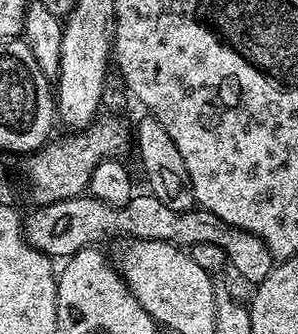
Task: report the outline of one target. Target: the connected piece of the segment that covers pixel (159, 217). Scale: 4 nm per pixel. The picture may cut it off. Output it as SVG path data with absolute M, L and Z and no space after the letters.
M89 193L68 197L64 201L44 203L35 206L30 216L25 216L22 233L37 251L58 261L65 261L86 247L100 245L104 239L110 239L113 235L177 243L183 249L194 249L197 243L207 243L210 247L219 247L250 285L256 285L268 277L276 260L260 237L220 221L216 213L201 209L168 209L168 205L164 205L164 201L160 201L153 193L145 194L134 194L122 207L108 205Z

